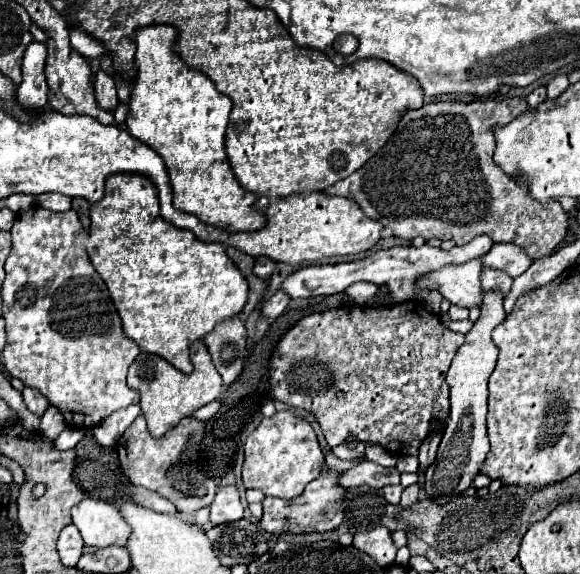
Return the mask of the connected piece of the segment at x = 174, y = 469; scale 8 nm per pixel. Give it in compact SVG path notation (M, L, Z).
M138 416L116 442L122 474L132 484L144 486L168 498L182 512L196 512L204 506L210 506L216 494L216 480L198 470L198 450L202 438L204 422L198 422L194 418L182 418L182 422L162 438L154 438L146 426L146 418Z

